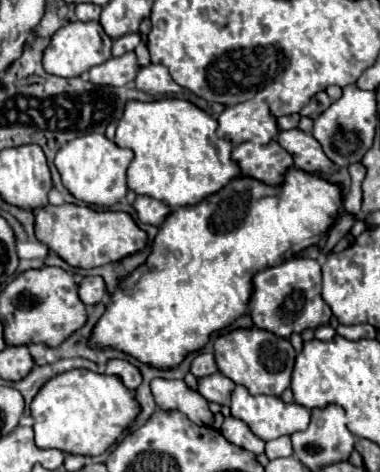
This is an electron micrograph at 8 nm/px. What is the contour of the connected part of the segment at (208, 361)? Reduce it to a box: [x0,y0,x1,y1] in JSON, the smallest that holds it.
[191,354,217,378]

